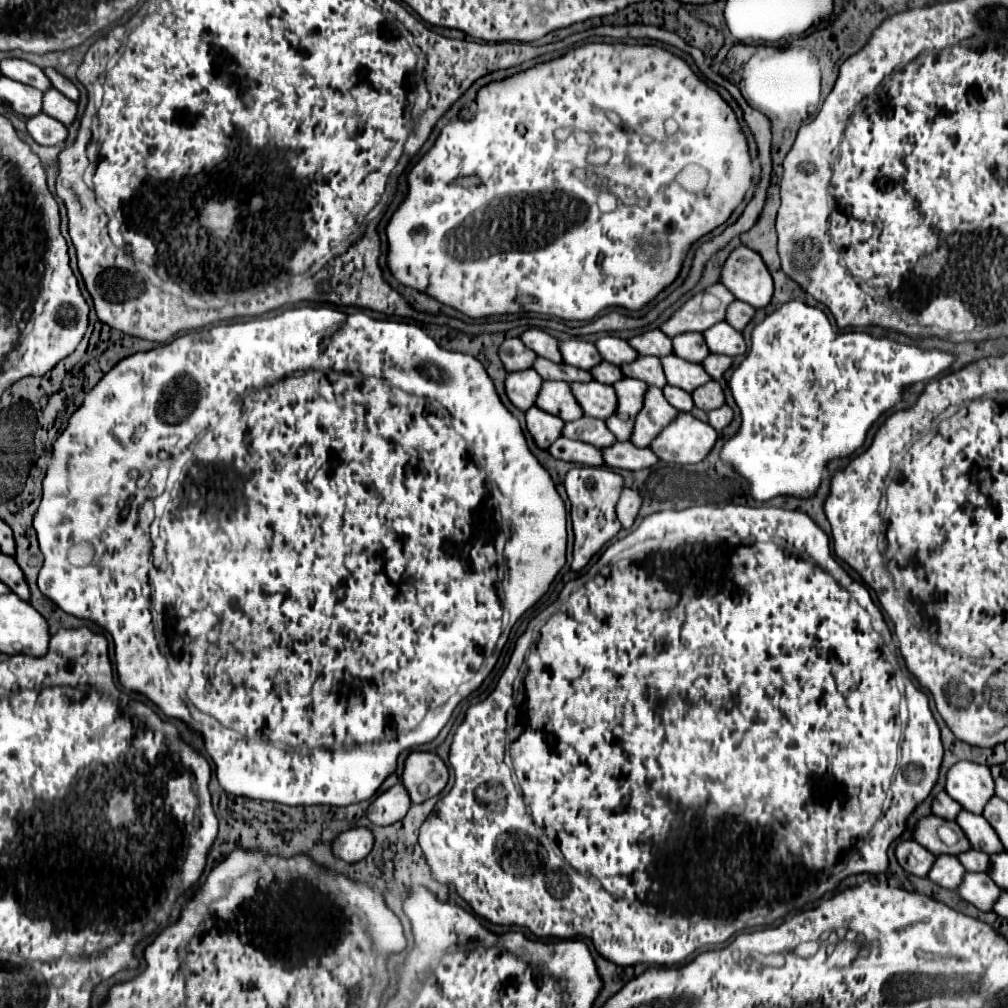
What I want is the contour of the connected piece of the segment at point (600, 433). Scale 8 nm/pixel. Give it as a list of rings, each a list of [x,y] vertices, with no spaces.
[[[582,416],[576,422],[568,422],[564,426],[564,436],[572,438],[572,440],[582,440],[600,450],[604,446],[612,446],[612,442],[616,442],[616,436],[606,428],[606,422],[590,418],[590,416]]]

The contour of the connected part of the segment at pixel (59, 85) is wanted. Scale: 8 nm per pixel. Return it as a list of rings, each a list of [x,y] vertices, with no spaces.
[[[44,70],[46,74],[48,74],[48,78],[50,78],[50,82],[52,82],[52,86],[56,88],[56,90],[60,90],[64,96],[68,96],[70,100],[74,100],[74,102],[78,102],[78,98],[80,98],[80,92],[78,92],[78,88],[68,80],[68,78],[64,78],[62,74],[58,74],[56,70]]]

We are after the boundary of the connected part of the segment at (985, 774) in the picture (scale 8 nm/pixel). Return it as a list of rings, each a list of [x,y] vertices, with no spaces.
[[[958,762],[948,770],[946,792],[968,812],[982,814],[986,802],[994,796],[994,778],[988,766]]]

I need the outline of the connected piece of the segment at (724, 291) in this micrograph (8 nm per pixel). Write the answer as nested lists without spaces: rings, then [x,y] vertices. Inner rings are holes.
[[[714,284],[690,298],[660,330],[670,338],[684,332],[704,332],[716,322],[726,320],[726,308],[732,300],[736,300],[736,296],[724,284]]]

